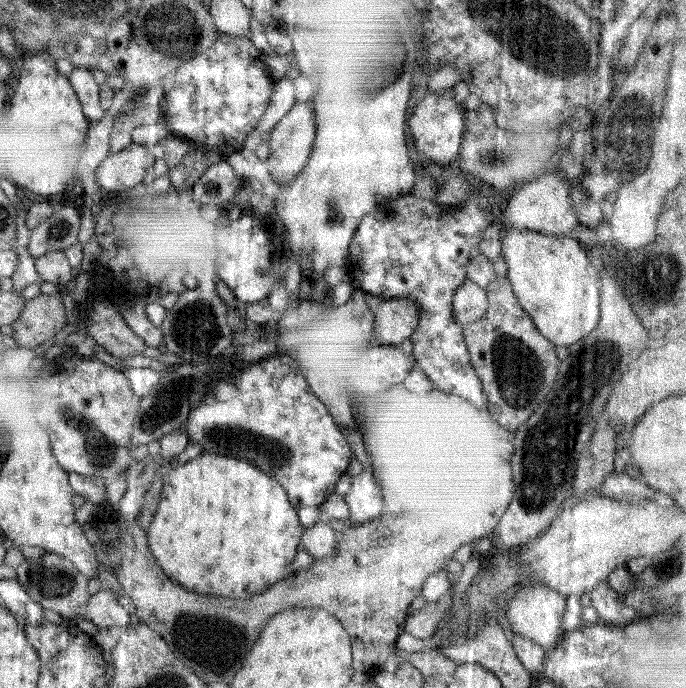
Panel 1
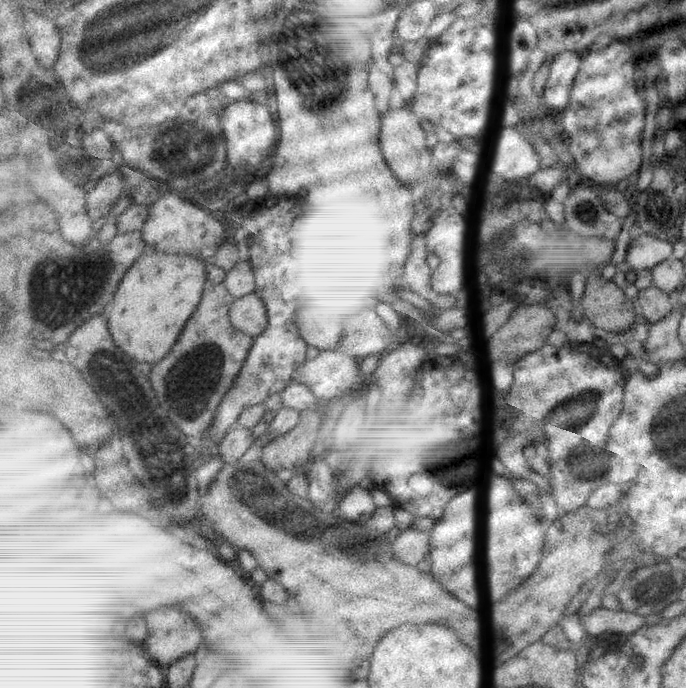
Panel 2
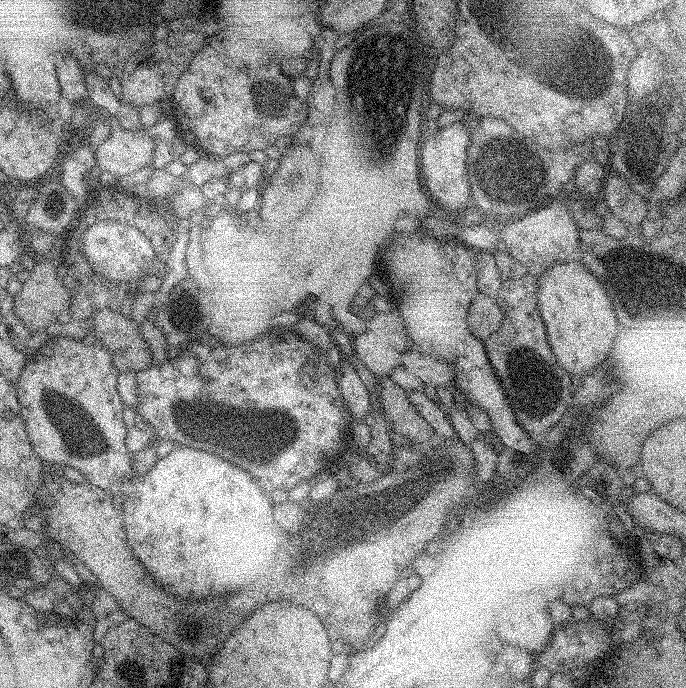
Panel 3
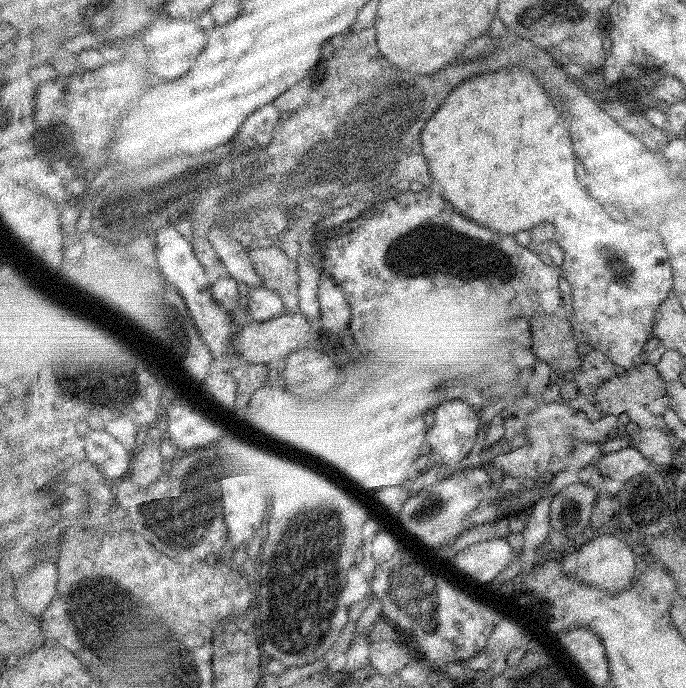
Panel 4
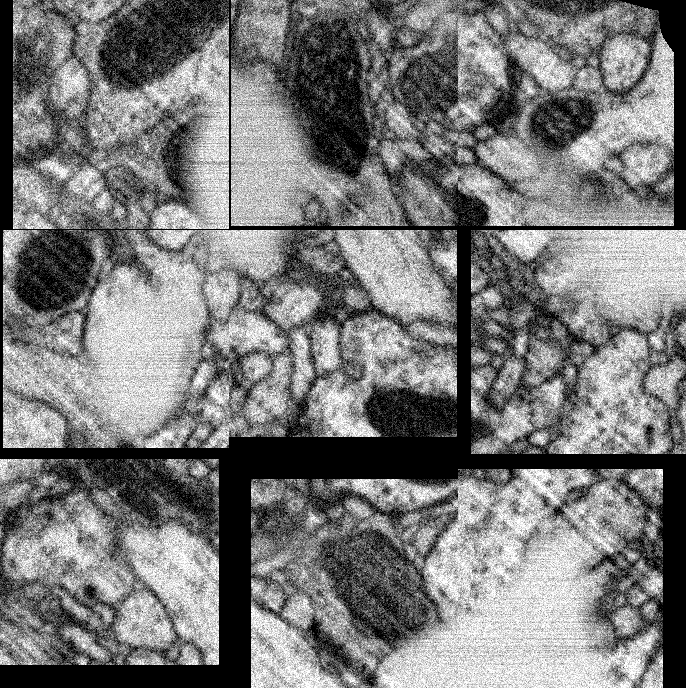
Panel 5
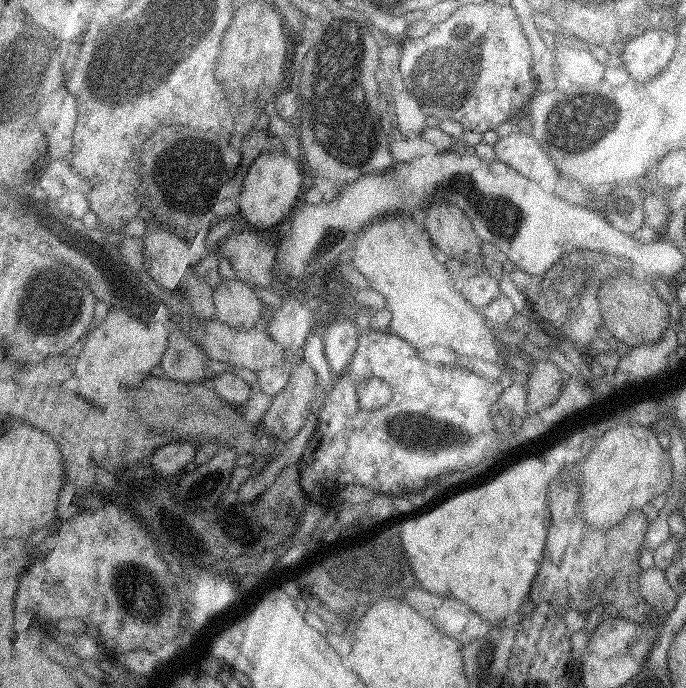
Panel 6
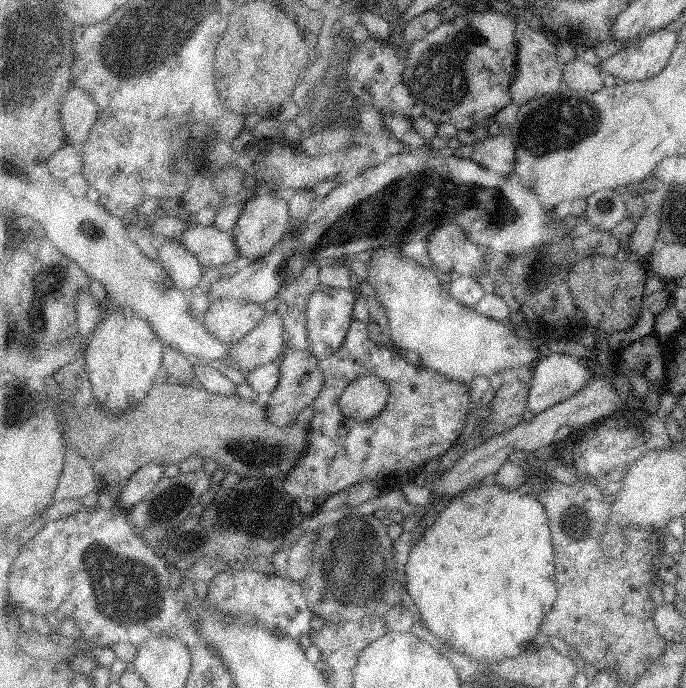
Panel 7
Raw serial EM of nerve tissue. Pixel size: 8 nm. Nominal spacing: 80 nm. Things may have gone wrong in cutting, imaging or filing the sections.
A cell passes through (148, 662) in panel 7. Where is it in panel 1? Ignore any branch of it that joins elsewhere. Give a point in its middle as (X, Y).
(537, 613)

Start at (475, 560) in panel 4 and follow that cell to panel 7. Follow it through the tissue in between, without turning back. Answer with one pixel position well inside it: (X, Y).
(498, 153)

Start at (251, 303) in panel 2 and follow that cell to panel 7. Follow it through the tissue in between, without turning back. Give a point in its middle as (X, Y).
(230, 321)

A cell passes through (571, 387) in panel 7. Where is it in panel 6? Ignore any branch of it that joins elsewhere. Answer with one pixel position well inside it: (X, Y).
(440, 421)

